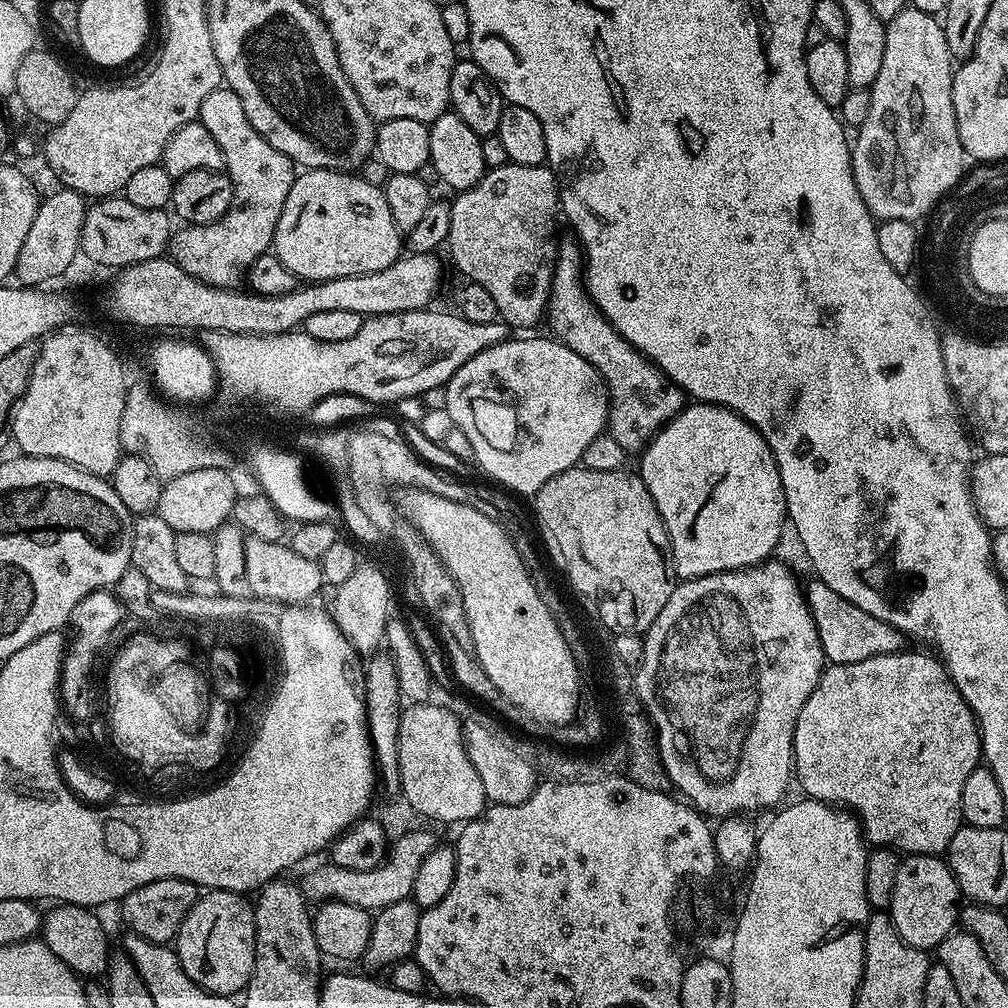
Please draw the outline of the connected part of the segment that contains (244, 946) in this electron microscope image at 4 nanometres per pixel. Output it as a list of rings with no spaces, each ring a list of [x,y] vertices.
[[[205,891],[182,917],[176,932],[174,951],[185,974],[217,996],[231,997],[243,993],[248,987],[248,977],[253,975],[256,922],[249,901],[247,904],[244,900],[247,899],[243,895],[234,892]]]

